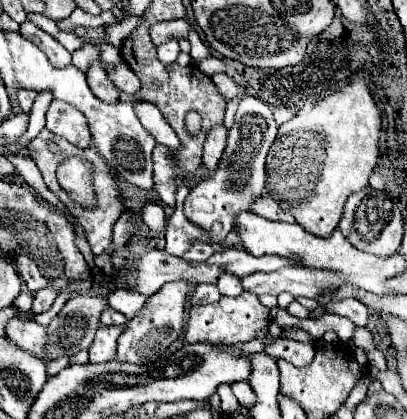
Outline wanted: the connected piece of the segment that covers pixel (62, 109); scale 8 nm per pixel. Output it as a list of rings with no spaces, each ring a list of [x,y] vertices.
[[[53,100],[47,110],[47,130],[75,144],[77,148],[87,148],[91,144],[91,132],[87,118],[63,100]]]

